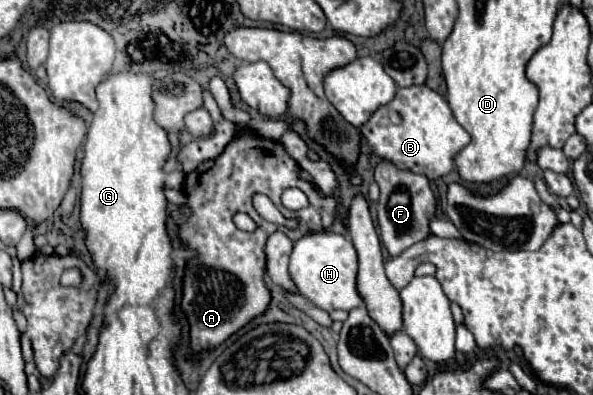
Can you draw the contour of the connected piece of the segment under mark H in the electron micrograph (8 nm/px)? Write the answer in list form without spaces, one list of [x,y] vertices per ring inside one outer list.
[[[328,230],[304,234],[300,240],[294,242],[288,272],[298,288],[298,294],[306,296],[326,312],[332,312],[332,310],[348,312],[362,304],[360,294],[356,292],[356,272],[358,272],[356,250],[352,240],[342,234],[328,232]]]

